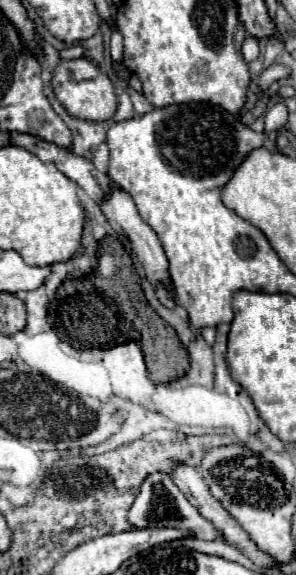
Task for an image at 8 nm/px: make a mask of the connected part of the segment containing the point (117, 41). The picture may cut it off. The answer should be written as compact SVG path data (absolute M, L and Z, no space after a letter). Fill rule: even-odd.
M114 31L110 37L110 54L113 61L122 61L123 48L123 36L118 31Z

